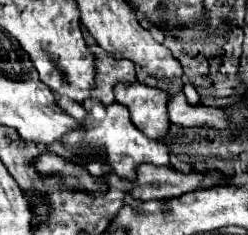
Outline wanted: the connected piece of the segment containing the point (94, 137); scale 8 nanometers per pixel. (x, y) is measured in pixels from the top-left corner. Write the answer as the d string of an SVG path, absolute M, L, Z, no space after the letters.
M86 99L84 109L88 111L86 119L82 121L82 127L86 131L82 133L66 133L66 137L58 145L50 145L48 149L86 167L94 177L104 177L108 173L116 173L122 179L134 181L136 169L142 163L152 163L156 167L172 167L170 165L170 149L164 141L152 141L144 133L136 129L136 125L130 121L130 111L118 103L102 105L98 99Z

